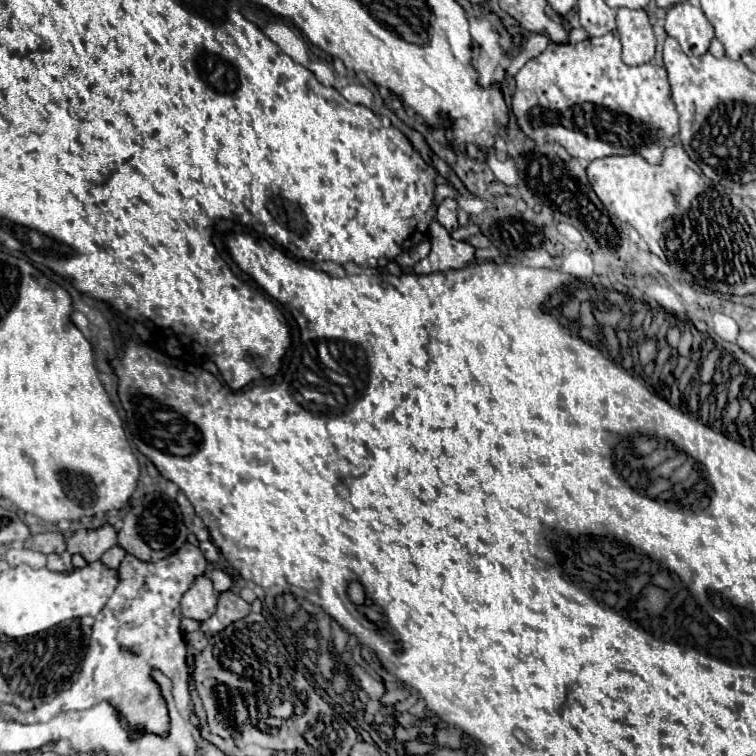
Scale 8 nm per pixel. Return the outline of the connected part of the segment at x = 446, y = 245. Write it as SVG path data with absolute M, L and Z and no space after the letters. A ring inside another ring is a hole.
M437 220L429 224L429 242L431 242L429 256L419 260L413 266L417 274L431 274L439 270L463 268L475 258L475 248L469 246L467 242L453 240L449 232Z

